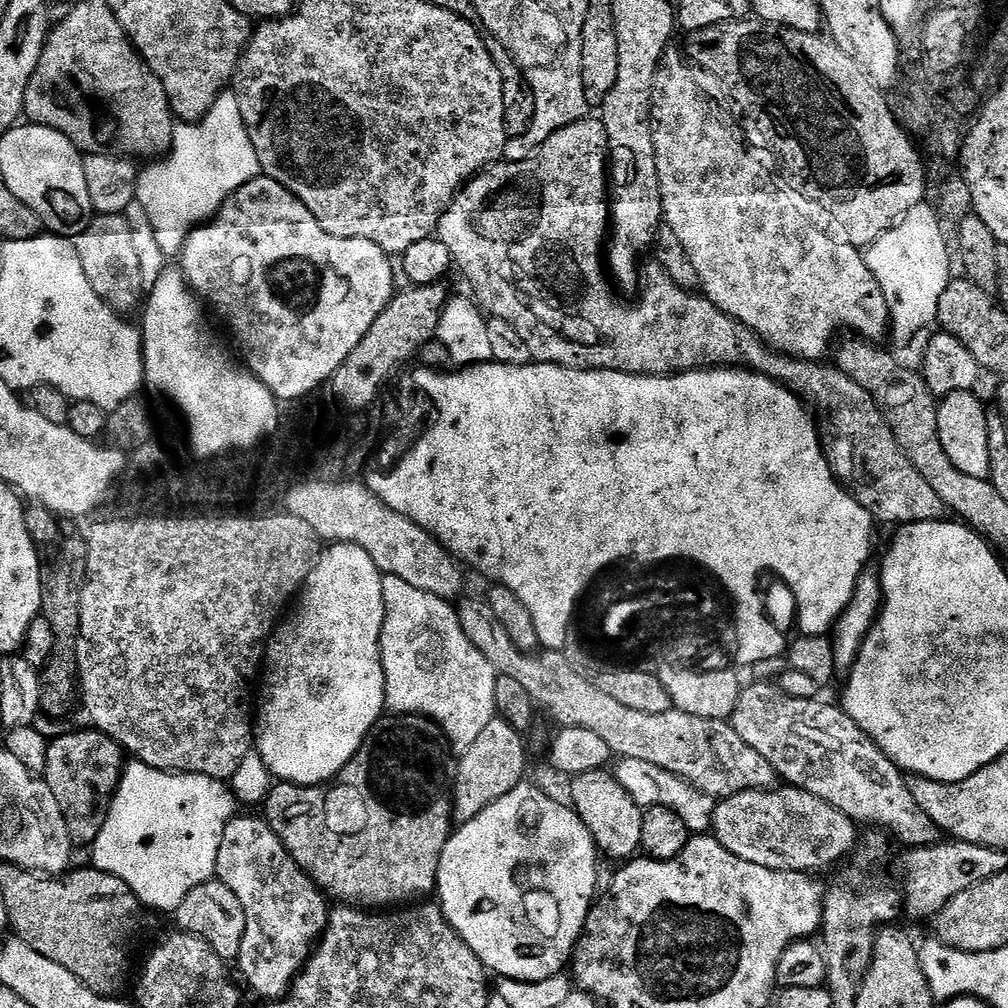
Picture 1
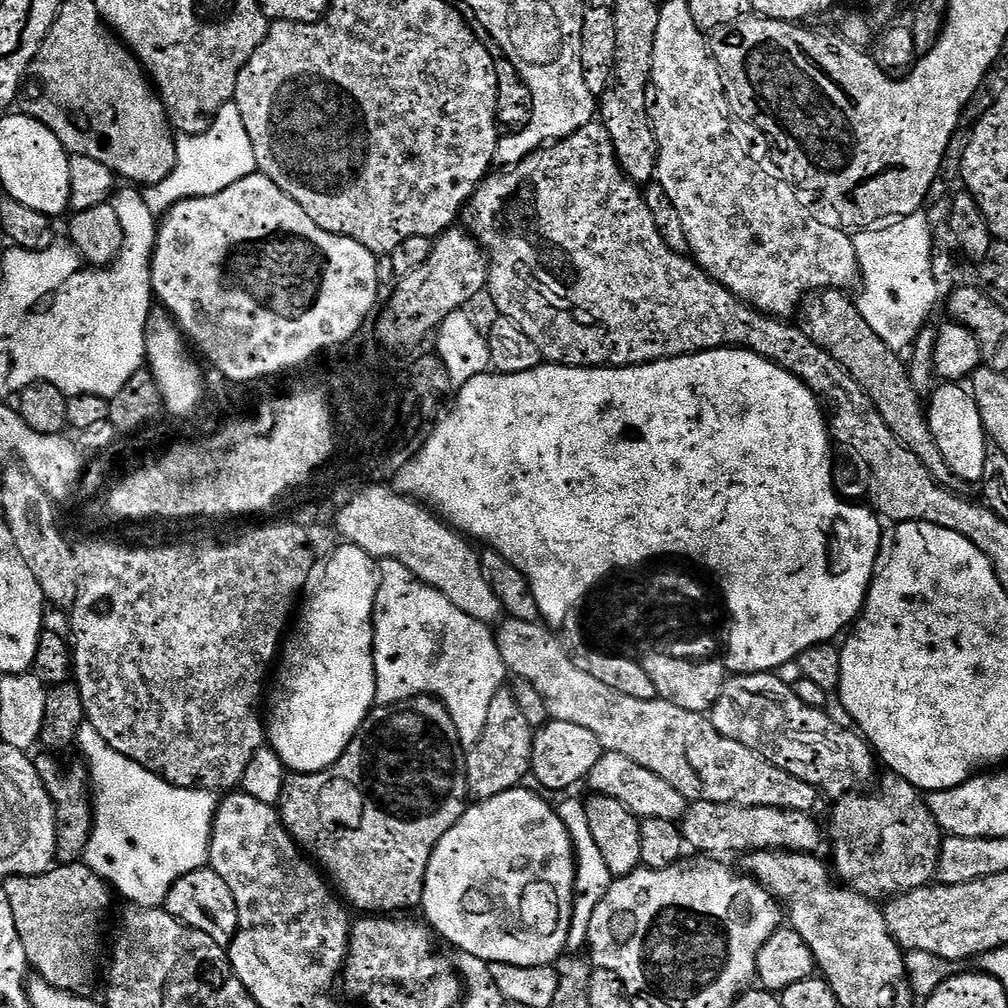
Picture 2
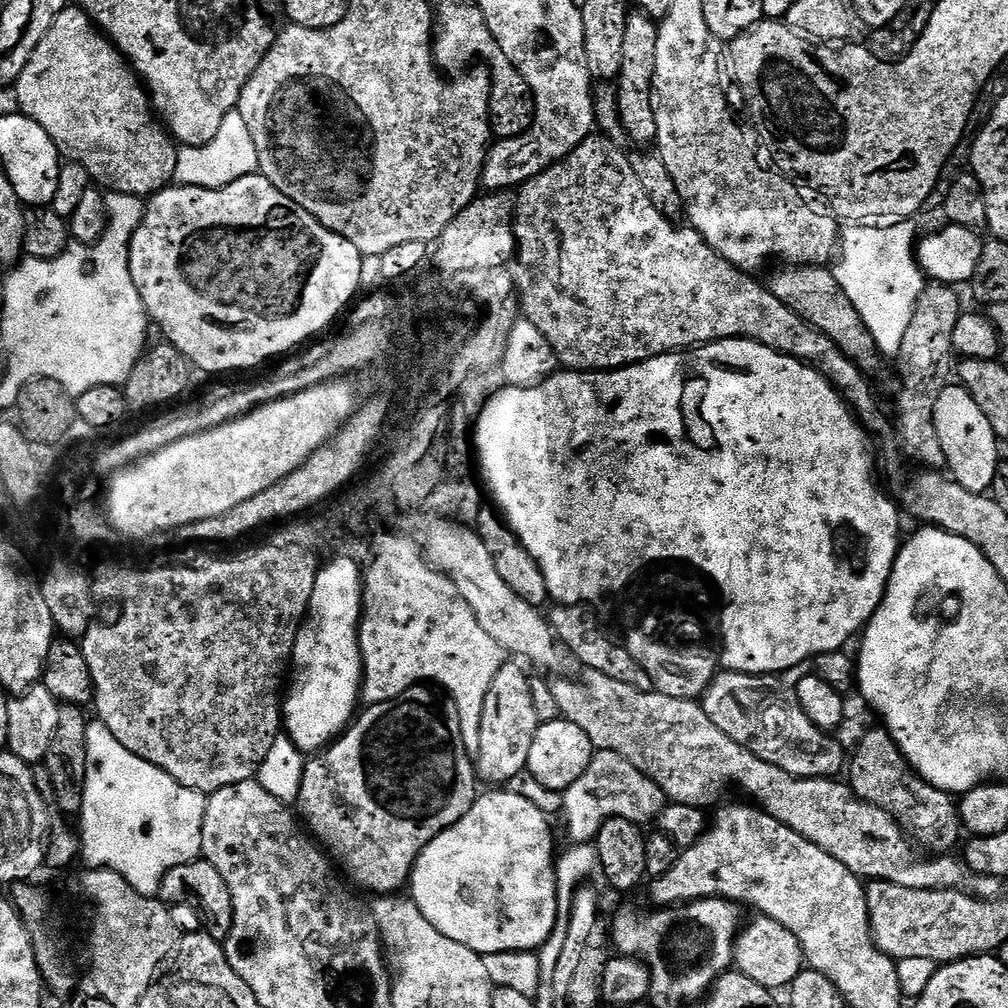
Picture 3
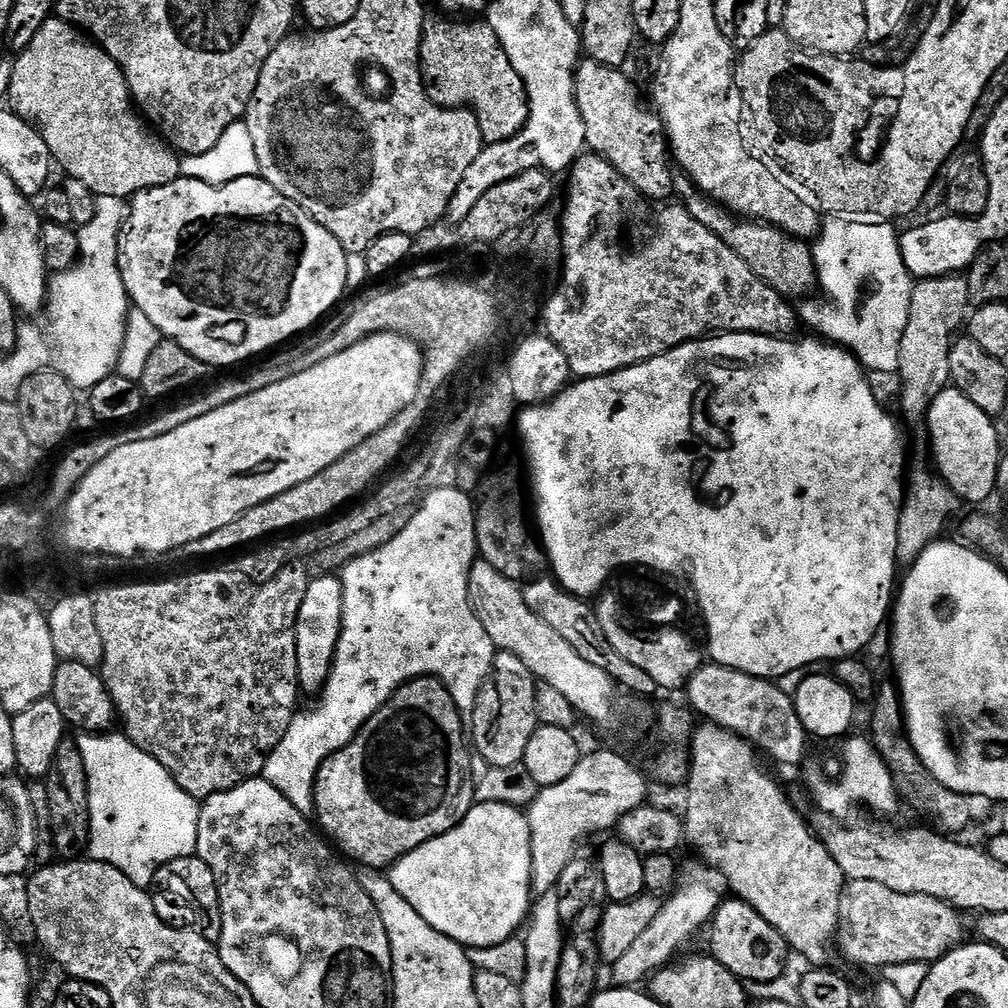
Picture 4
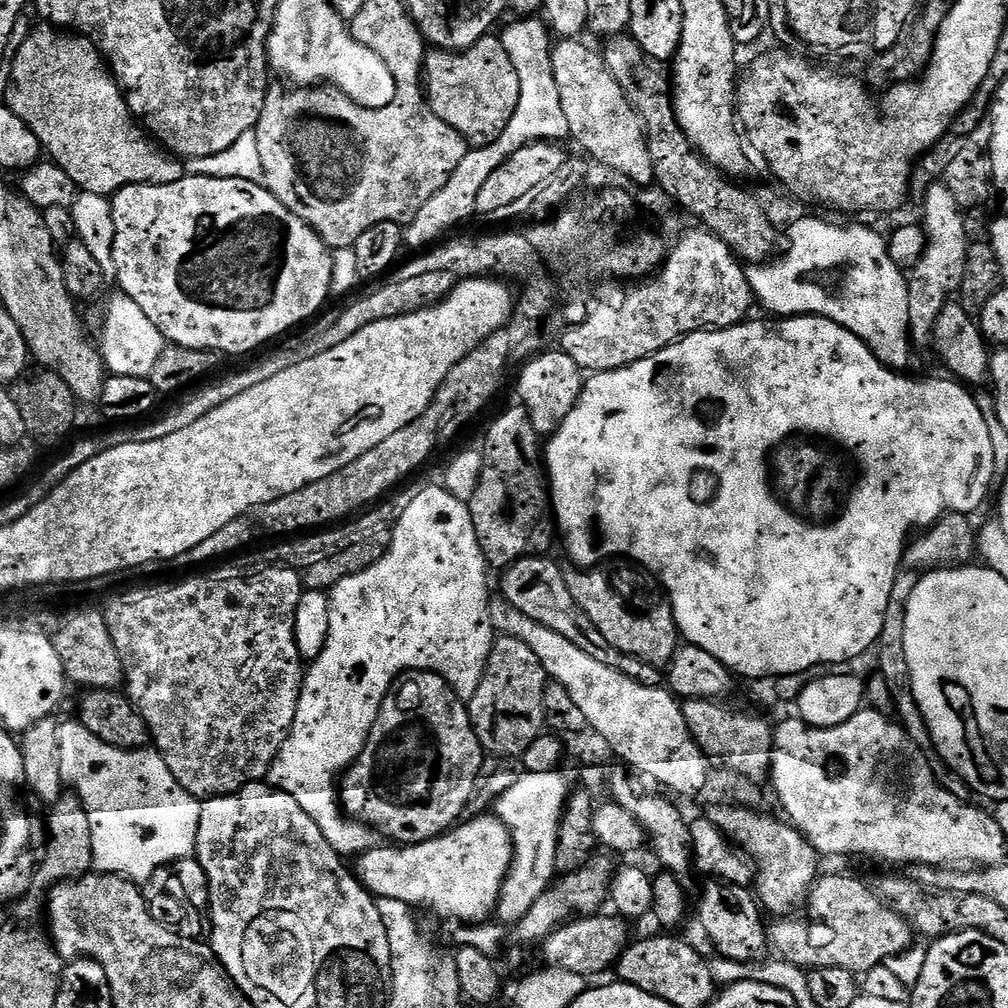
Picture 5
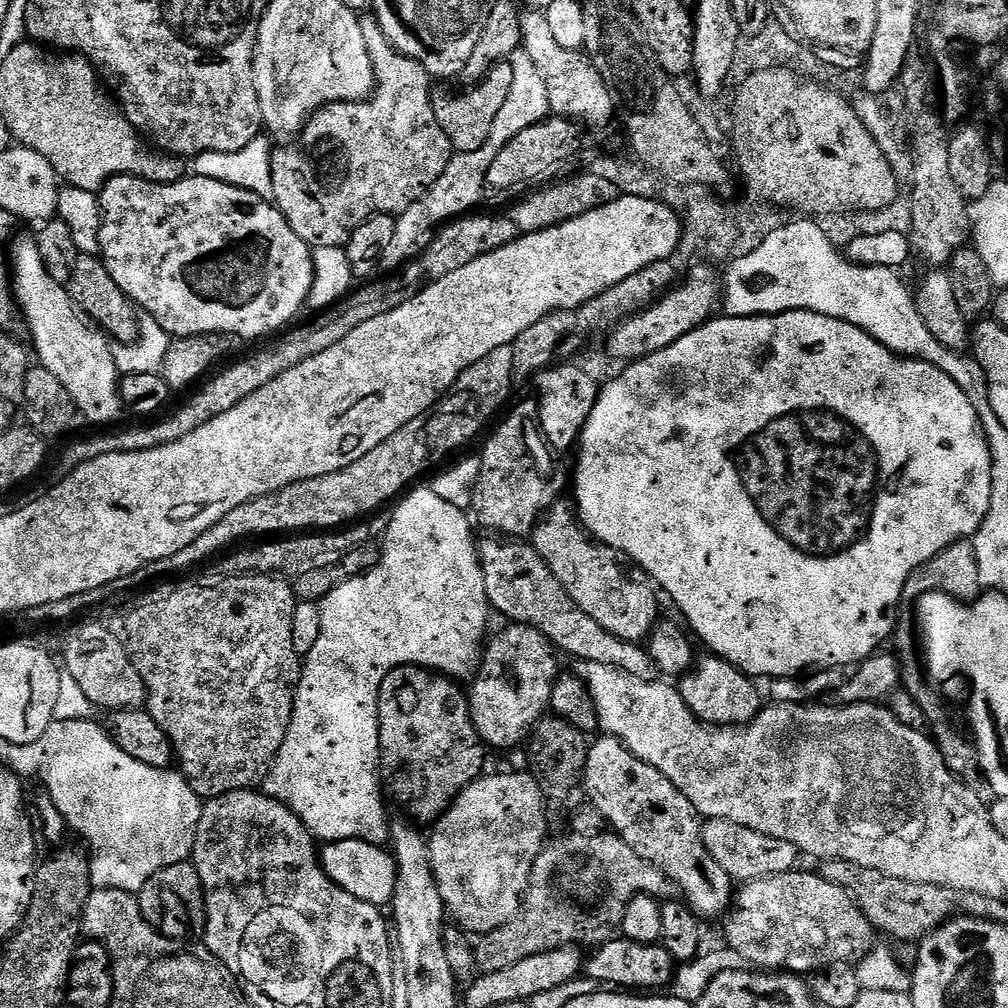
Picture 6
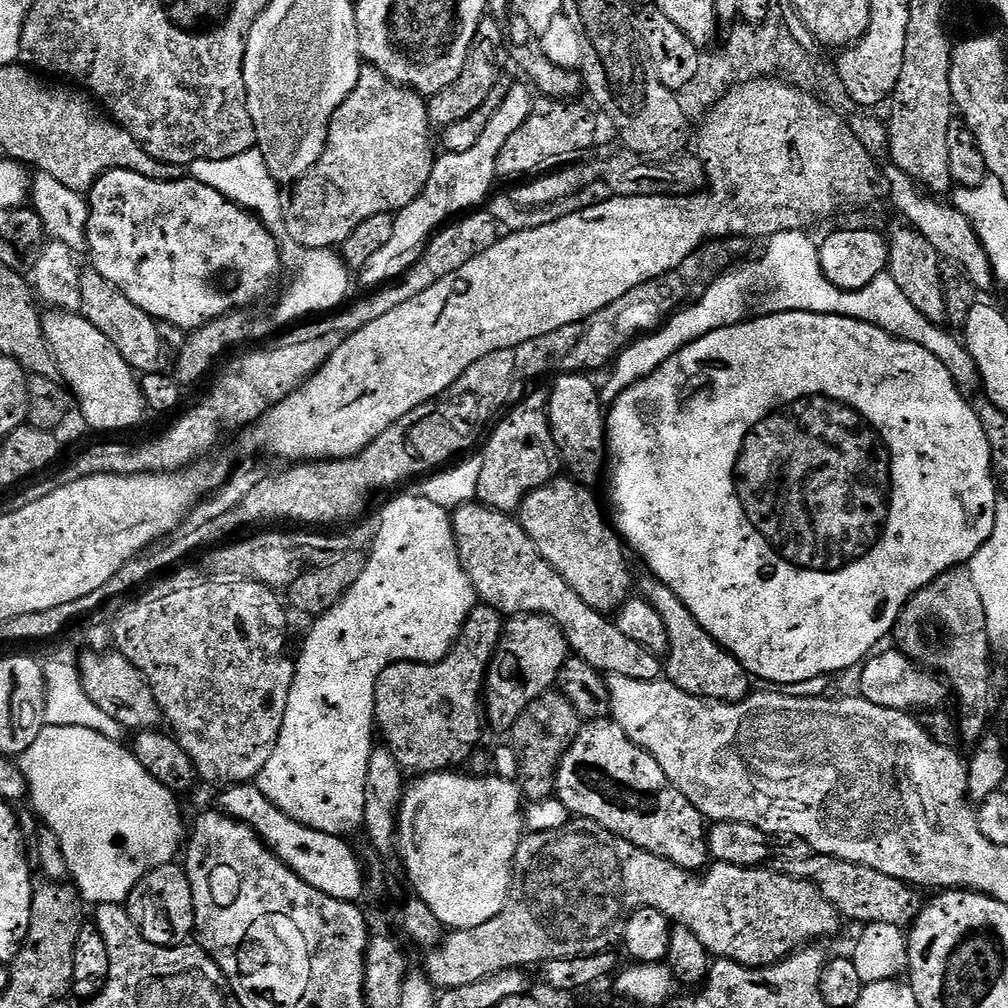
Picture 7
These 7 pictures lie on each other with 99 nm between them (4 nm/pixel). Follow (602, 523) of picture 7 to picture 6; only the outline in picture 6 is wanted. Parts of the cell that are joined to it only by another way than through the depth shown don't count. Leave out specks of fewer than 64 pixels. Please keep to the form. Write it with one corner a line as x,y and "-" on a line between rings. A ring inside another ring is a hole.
557,502
543,513
530,533
530,543
542,562
550,566
554,578
562,582
566,594
570,594
576,605
590,614
602,630
610,630
614,638
622,638
626,642
638,644
647,641
648,633
662,616
660,604
656,601
657,589
627,576
620,565
621,553
593,540
571,503

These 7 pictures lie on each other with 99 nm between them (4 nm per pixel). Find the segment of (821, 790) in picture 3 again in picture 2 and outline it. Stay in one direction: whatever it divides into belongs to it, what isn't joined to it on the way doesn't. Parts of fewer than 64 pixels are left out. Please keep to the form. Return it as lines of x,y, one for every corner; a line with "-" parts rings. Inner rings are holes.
504,618
498,627
494,635
502,662
515,679
530,682
530,686
542,694
552,720
584,726
598,736
604,752
626,754
626,758
638,762
638,766
646,766
646,770
658,774
658,778
666,778
689,802
701,800
741,804
747,808
770,806
799,812
817,811
816,803
822,796
810,782
786,774
786,770
742,746
742,742
718,734
705,713
682,710
682,706
659,698
629,698
627,694
618,694
618,690
610,690
610,686
602,686
598,678
574,666
568,649
552,633
555,631
543,623

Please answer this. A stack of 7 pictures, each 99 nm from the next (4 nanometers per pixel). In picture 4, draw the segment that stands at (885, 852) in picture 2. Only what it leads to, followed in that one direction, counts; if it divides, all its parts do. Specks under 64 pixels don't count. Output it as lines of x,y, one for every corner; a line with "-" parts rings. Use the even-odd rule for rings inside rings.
882,683
875,689
875,700
870,704
872,709
872,732
870,739
878,750
878,754
886,762
896,784
896,790
905,801
908,800
920,812
925,812
933,820
935,827
944,834
960,834
963,828
972,824
976,816
977,801
971,796
963,796
961,792
950,790
926,770
926,766
918,758
914,746
908,740
908,725
904,718
904,703
900,701
900,689
895,683

